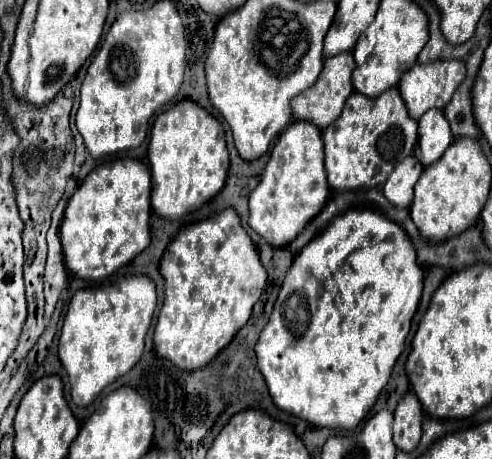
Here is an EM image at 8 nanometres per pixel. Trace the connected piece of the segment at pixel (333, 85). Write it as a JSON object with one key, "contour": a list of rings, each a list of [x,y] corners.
{"contour":[[[340,52],[336,56],[330,56],[324,60],[324,70],[320,72],[316,84],[312,88],[308,88],[306,92],[300,92],[294,100],[292,100],[292,112],[296,120],[310,120],[314,122],[318,128],[326,128],[330,126],[342,112],[346,98],[354,92],[352,86],[352,72],[354,72],[356,64],[350,52]]]}

